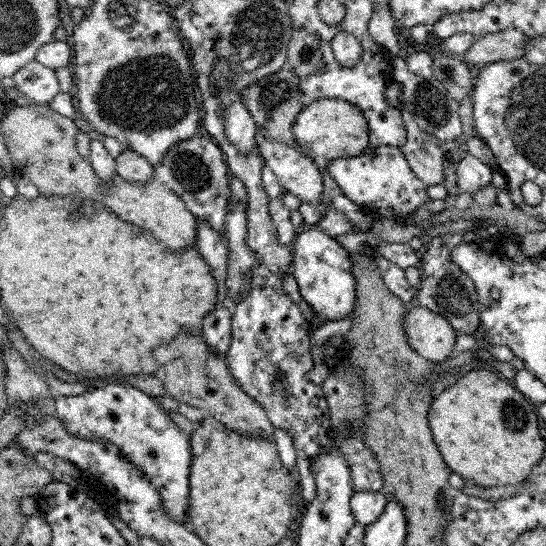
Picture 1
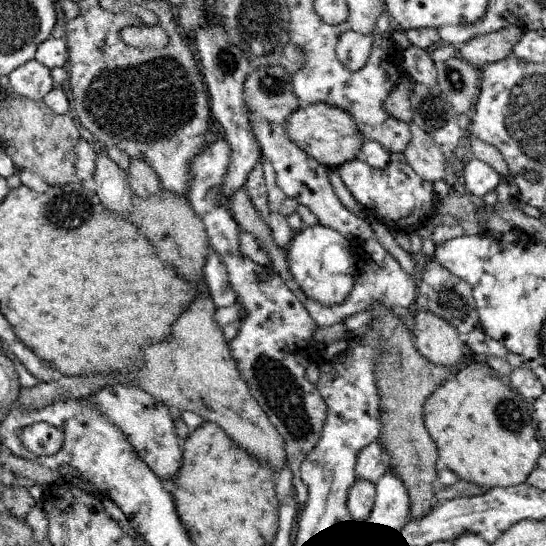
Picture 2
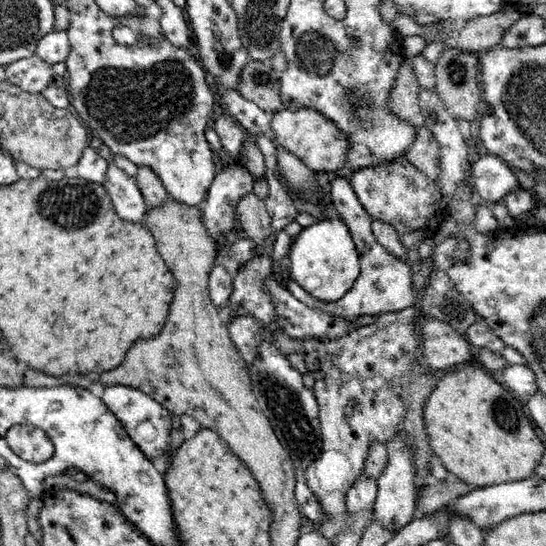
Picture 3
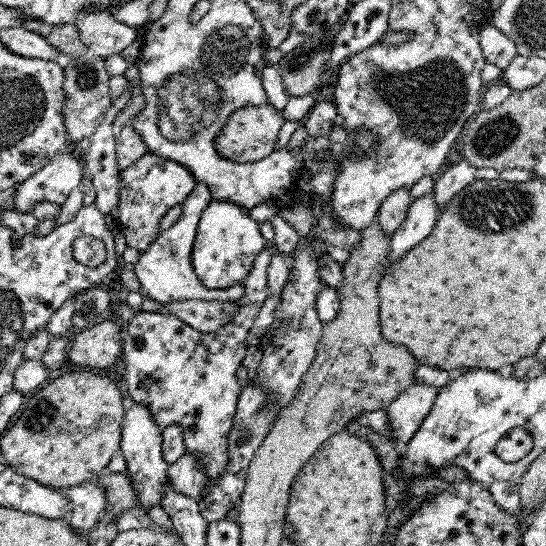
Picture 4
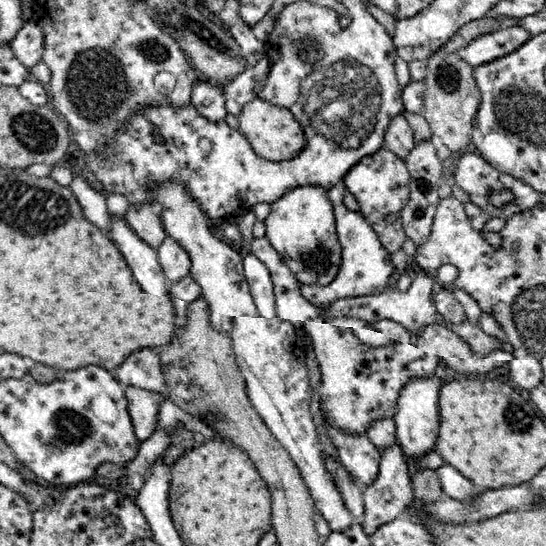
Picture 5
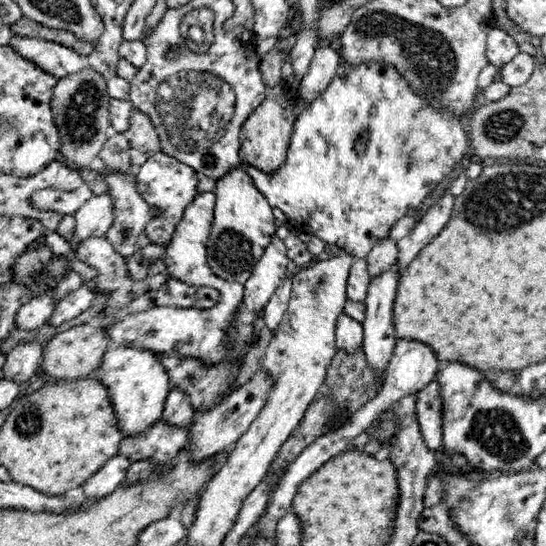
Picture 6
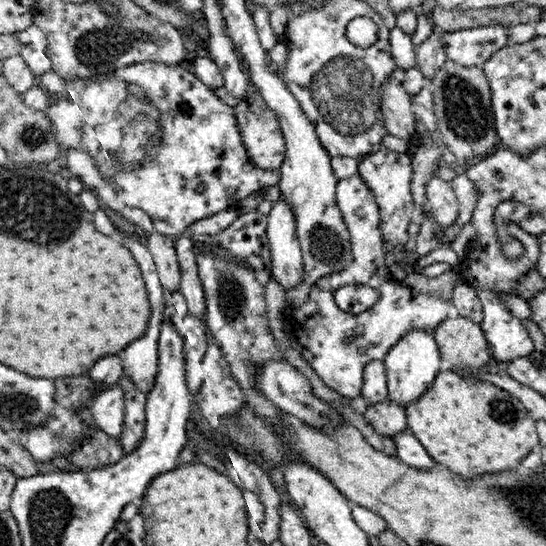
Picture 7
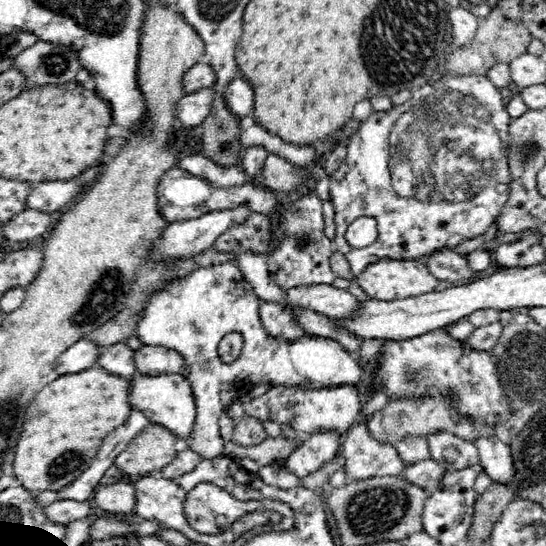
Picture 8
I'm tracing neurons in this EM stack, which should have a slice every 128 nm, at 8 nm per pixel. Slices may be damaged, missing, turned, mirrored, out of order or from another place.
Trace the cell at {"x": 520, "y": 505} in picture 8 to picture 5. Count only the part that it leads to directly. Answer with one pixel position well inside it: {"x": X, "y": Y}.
{"x": 474, "y": 0}

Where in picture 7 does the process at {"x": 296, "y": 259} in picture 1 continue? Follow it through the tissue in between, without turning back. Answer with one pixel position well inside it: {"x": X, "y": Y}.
{"x": 307, "y": 183}

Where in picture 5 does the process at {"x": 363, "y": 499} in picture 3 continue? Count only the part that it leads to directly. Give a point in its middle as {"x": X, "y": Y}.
{"x": 357, "y": 454}

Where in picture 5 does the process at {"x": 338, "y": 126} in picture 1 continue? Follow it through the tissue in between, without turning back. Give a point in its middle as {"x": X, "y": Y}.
{"x": 274, "y": 133}

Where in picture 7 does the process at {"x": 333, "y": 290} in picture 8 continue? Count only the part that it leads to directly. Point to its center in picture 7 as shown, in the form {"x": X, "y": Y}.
{"x": 285, "y": 254}

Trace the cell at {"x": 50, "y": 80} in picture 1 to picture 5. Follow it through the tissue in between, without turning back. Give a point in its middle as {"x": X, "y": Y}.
{"x": 4, "y": 63}

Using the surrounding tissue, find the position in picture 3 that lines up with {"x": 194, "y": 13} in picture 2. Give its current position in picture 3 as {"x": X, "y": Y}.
{"x": 194, "y": 18}

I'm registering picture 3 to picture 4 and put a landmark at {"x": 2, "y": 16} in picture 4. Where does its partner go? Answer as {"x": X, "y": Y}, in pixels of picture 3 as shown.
{"x": 542, "y": 5}

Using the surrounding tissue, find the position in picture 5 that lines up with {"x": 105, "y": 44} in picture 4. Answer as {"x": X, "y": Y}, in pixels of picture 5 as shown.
{"x": 428, "y": 43}

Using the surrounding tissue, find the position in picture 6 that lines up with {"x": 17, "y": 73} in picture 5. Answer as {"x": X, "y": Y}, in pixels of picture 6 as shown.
{"x": 509, "y": 74}

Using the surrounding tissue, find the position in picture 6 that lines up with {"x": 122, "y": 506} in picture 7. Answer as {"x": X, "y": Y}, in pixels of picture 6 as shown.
{"x": 433, "y": 500}

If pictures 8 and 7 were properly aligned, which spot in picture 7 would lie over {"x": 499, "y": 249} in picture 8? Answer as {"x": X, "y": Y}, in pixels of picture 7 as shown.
{"x": 196, "y": 48}

